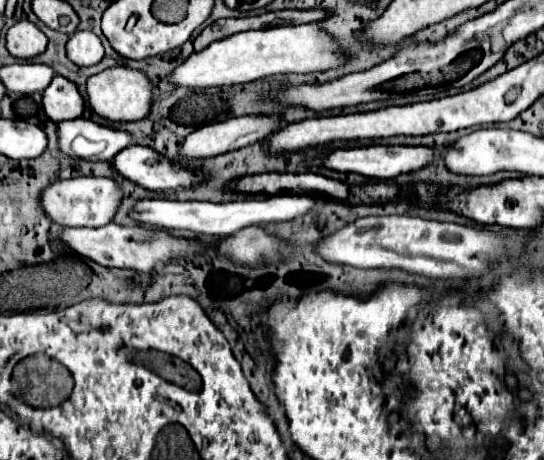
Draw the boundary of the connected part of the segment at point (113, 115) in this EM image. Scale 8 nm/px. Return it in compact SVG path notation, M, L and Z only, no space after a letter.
M128 67L106 69L98 75L92 75L86 83L90 111L112 123L130 123L130 121L144 119L150 111L150 99L152 99L150 89L152 89L152 85L150 85L148 77L142 71L128 69Z

